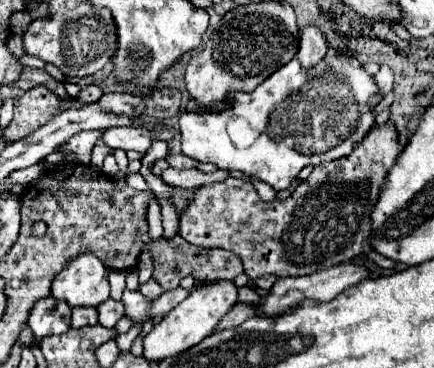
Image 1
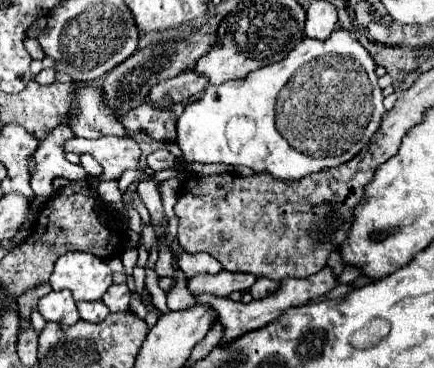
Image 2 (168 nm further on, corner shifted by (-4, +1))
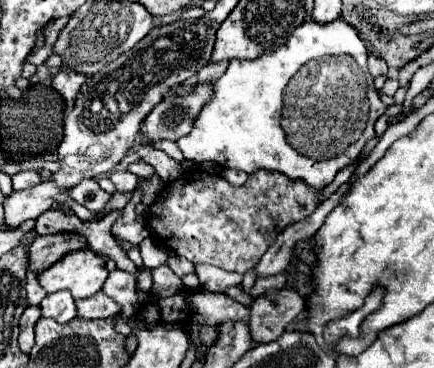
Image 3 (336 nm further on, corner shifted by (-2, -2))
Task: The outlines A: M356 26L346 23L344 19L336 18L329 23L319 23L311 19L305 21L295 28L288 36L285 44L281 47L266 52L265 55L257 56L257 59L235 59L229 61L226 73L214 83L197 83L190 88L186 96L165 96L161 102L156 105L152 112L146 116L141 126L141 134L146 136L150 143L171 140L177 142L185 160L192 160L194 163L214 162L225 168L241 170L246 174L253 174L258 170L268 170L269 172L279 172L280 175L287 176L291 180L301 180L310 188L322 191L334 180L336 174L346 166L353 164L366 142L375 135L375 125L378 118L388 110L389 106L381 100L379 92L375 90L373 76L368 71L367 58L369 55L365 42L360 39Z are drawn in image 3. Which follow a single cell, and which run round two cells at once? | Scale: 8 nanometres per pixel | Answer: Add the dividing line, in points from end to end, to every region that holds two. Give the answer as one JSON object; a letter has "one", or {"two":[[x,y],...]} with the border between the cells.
{"A":{"two":[[213,83],[210,99],[197,113],[190,130],[177,141]]}}

